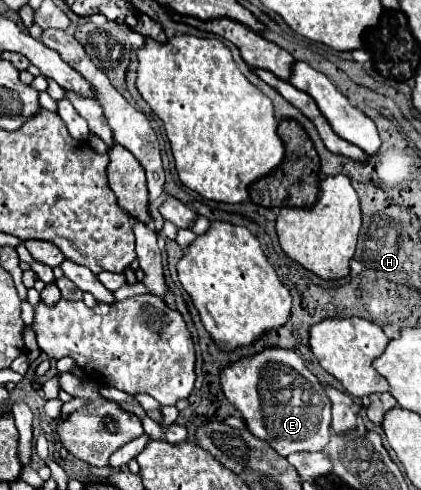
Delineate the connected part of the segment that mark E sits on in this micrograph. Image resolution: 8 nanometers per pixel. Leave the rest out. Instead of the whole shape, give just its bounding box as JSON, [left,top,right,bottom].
[220,347,330,457]

